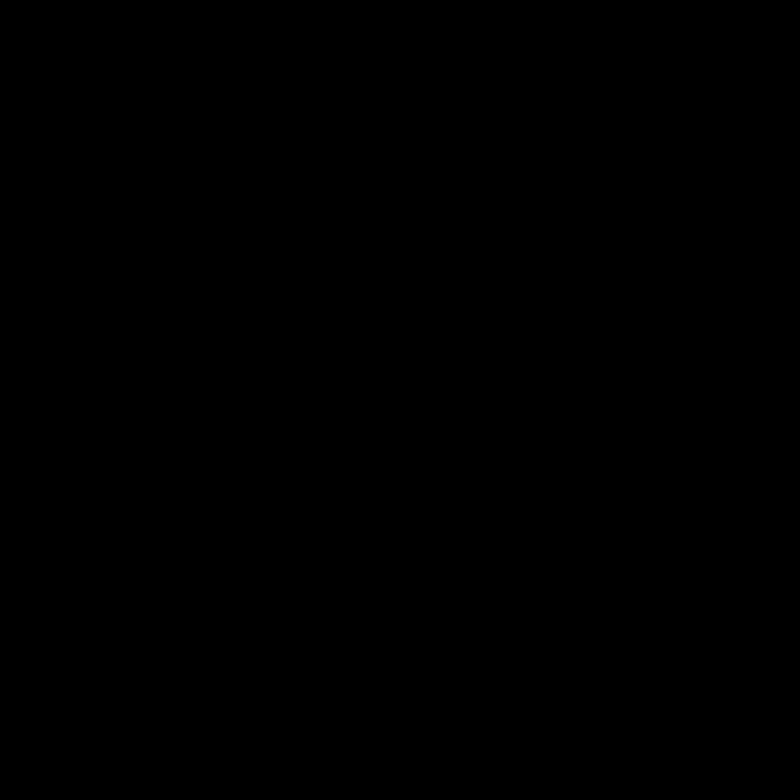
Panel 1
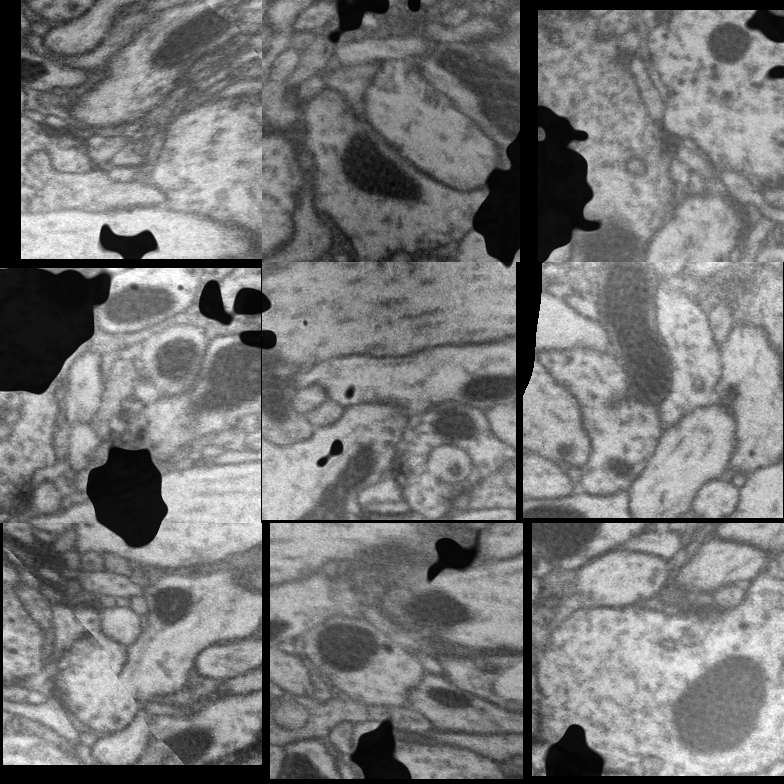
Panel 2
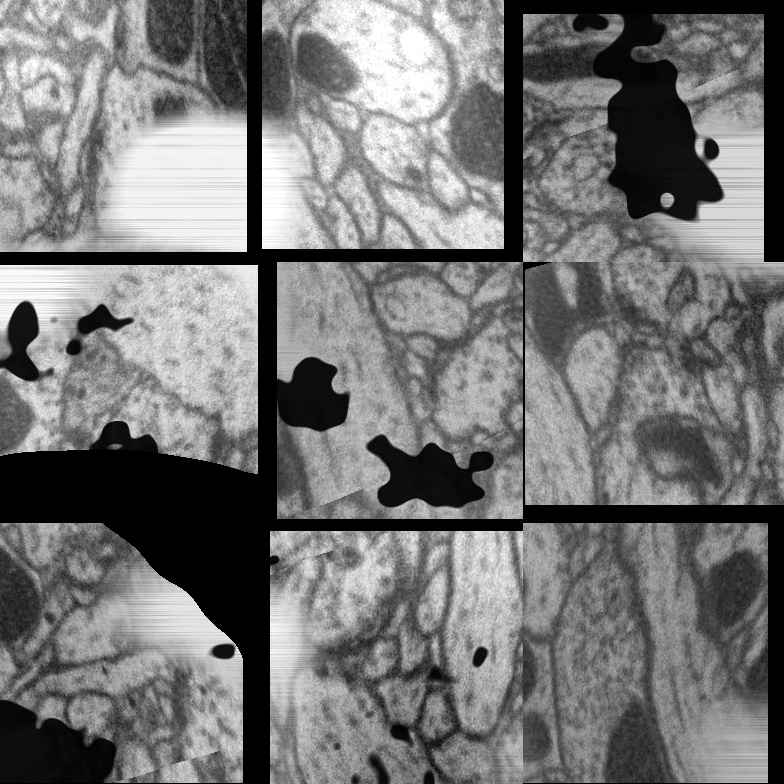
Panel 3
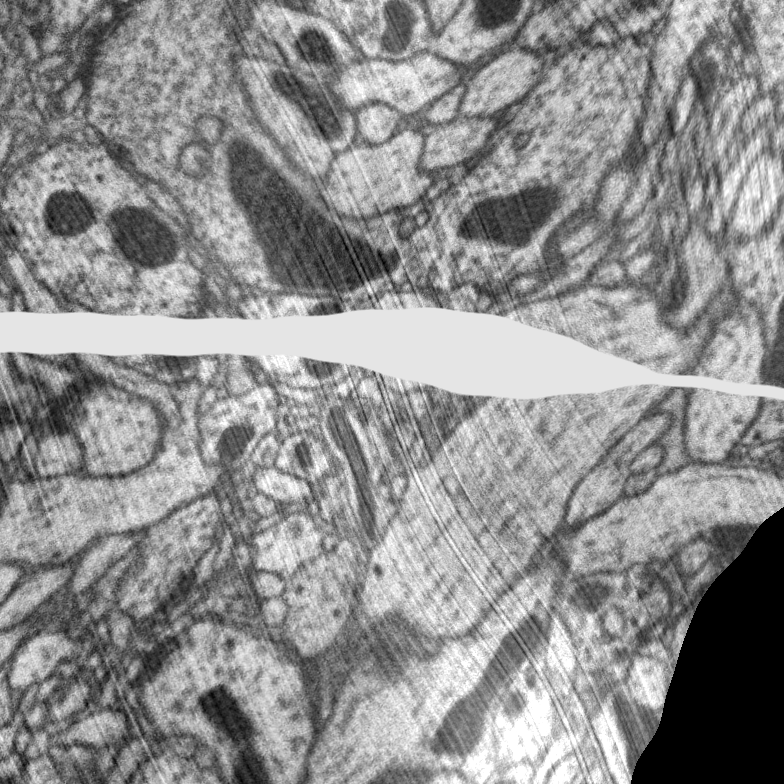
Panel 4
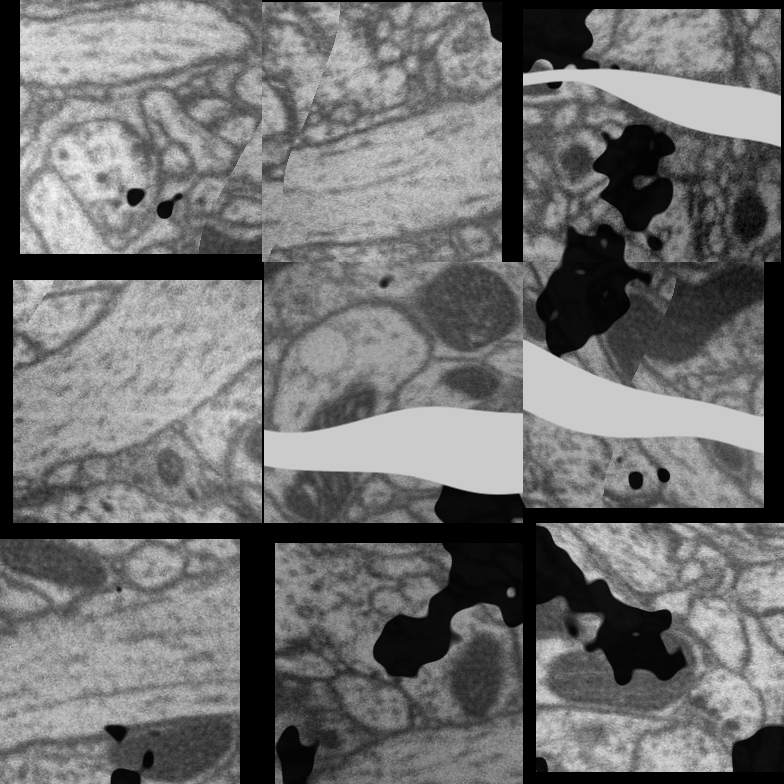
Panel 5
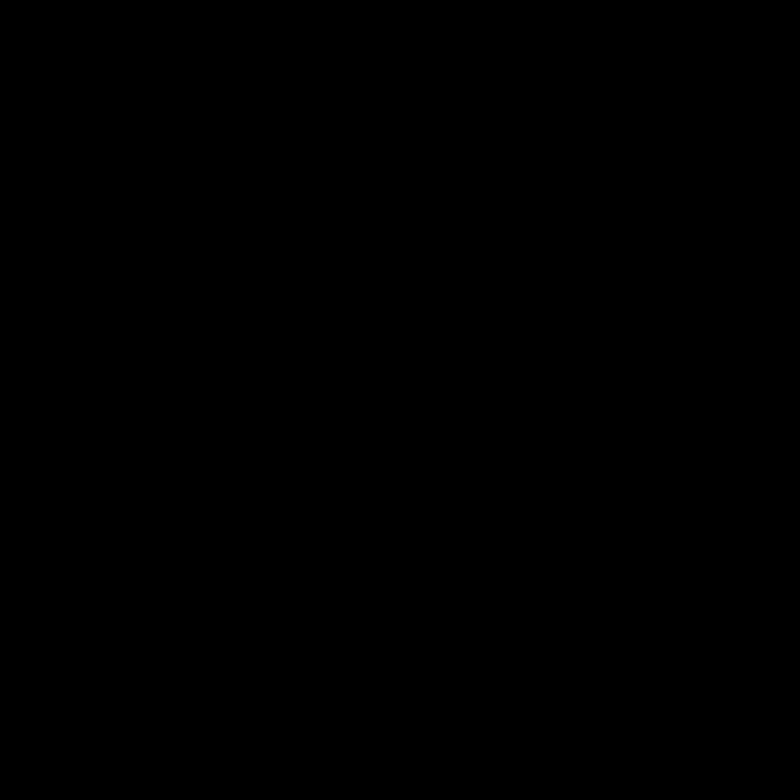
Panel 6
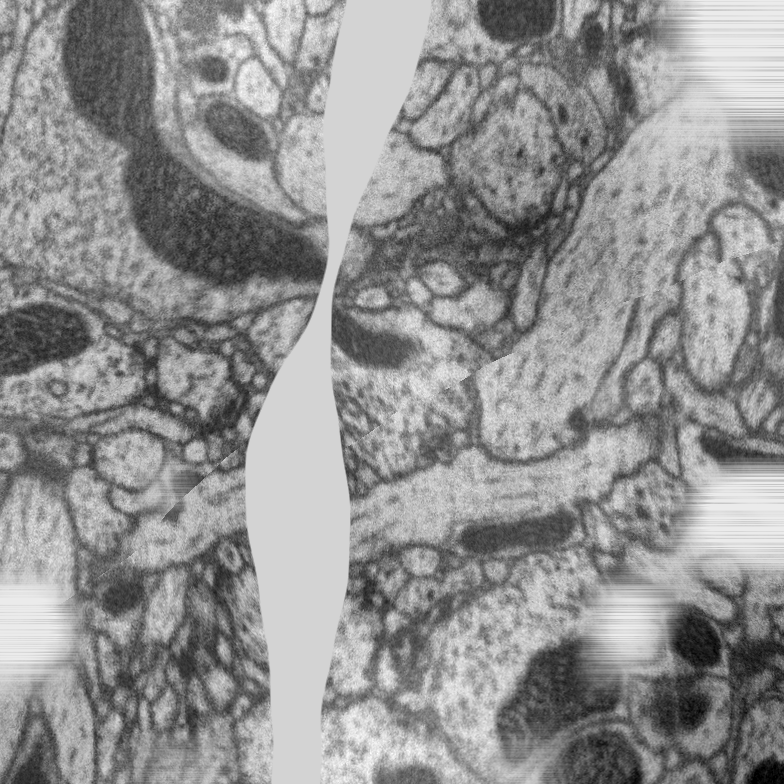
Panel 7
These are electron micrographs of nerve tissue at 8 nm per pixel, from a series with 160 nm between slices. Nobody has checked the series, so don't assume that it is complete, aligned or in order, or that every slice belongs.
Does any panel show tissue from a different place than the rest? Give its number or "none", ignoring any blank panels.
none

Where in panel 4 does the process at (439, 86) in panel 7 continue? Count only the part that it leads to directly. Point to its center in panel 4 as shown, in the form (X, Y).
(509, 77)

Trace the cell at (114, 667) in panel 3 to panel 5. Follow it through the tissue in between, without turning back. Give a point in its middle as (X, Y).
(770, 671)

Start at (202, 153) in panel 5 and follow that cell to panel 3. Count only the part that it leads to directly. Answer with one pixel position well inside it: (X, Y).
(432, 604)

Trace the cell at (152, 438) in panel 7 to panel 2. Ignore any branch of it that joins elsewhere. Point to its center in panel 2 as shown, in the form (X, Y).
(99, 682)

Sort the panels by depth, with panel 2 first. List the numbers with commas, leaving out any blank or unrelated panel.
2, 4, 7, 3, 5

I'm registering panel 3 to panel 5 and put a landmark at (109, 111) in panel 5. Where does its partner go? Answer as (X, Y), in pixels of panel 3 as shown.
(400, 572)

